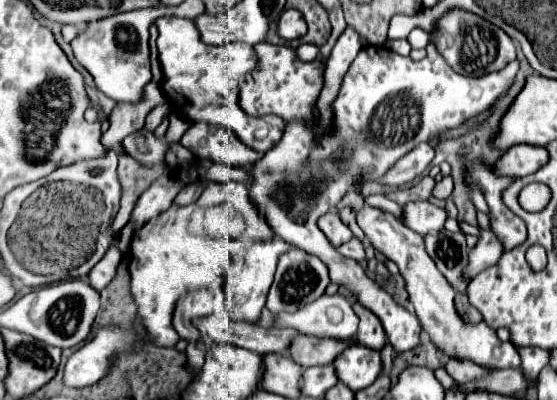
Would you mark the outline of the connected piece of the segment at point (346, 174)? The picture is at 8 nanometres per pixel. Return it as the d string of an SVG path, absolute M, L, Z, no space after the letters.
M432 43L422 61L402 57L388 47L366 45L342 77L340 91L332 103L330 131L318 139L312 137L312 125L320 121L318 107L314 107L312 119L300 123L286 121L282 139L250 167L250 201L274 235L320 257L330 271L332 283L348 287L364 307L378 315L396 353L412 351L420 345L422 329L418 317L380 289L358 261L340 255L318 229L318 217L334 211L338 201L352 191L356 183L384 177L400 157L412 151L420 141L426 141L432 133L456 129L464 121L488 111L492 103L510 89L516 71L518 61L512 61L502 71L472 79L452 71Z

